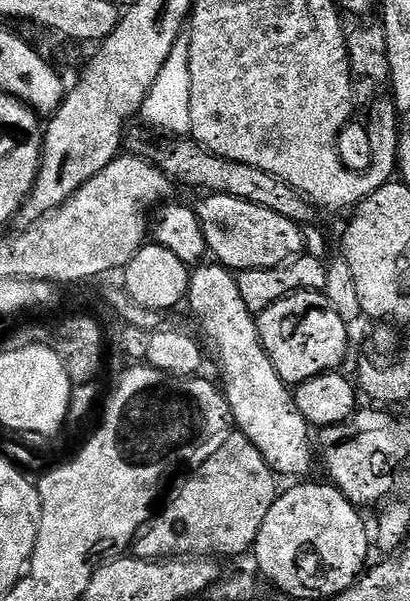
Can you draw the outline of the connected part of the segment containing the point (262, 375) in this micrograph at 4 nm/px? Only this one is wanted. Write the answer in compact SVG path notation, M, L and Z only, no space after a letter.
M216 262L202 263L189 277L187 308L193 311L193 316L205 335L204 343L207 348L209 343L208 351L213 351L221 359L221 376L225 379L223 391L233 415L236 431L242 432L256 446L259 454L263 454L263 458L273 467L278 477L308 477L305 475L313 464L313 452L315 456L315 440L314 437L313 440L309 437L311 425L305 421L303 414L299 414L299 406L295 406L290 385L281 381L271 358L267 358L267 350L263 350L254 313L247 310L247 305L239 295L237 276Z

